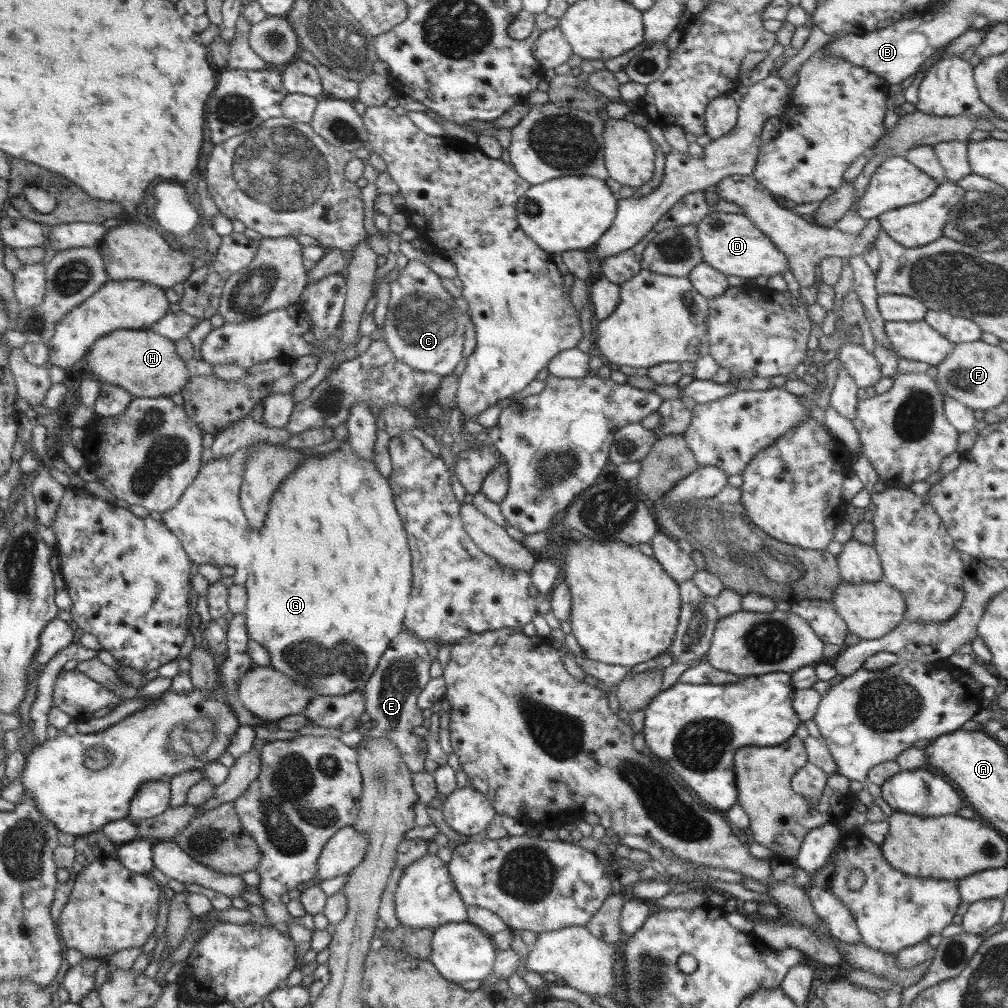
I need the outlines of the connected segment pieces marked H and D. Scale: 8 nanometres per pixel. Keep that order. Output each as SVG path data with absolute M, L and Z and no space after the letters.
M120 329L101 336L86 353L87 374L92 374L100 383L114 384L122 390L126 390L132 397L152 398L166 397L171 394L180 393L184 390L184 384L192 378L193 367L186 366L186 362L178 356L175 343L150 329Z
M710 211L697 225L698 245L704 263L726 276L755 279L757 276L783 274L788 268L788 258L784 257L766 236L746 215Z

